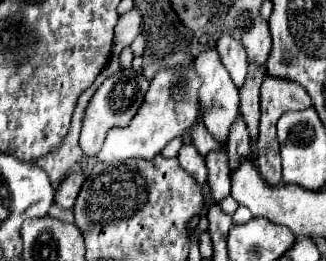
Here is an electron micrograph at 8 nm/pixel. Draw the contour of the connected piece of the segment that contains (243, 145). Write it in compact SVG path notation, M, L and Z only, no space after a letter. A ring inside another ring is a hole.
M237 117L237 121L233 123L231 135L229 135L229 153L231 153L229 157L231 161L241 161L245 157L251 157L251 139L243 117Z

